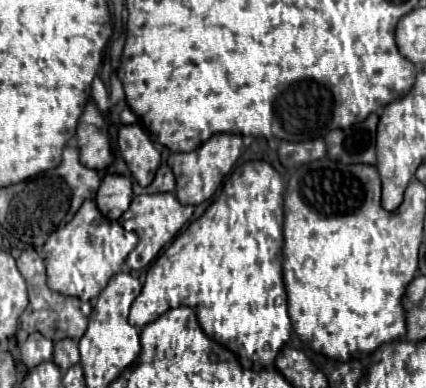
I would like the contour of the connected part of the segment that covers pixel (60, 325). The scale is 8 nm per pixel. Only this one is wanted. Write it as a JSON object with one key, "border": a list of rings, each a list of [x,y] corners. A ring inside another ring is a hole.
{"border":[[[28,247],[22,251],[22,255],[18,257],[18,269],[28,285],[28,297],[30,297],[30,307],[26,311],[26,319],[24,319],[24,325],[26,325],[26,333],[38,329],[44,337],[50,337],[52,341],[62,341],[66,337],[78,341],[86,327],[88,327],[88,317],[82,313],[80,305],[82,301],[76,299],[76,297],[64,297],[56,291],[52,291],[48,285],[46,285],[46,277],[44,277],[44,261],[40,259],[40,255],[34,251],[34,247]]]}

